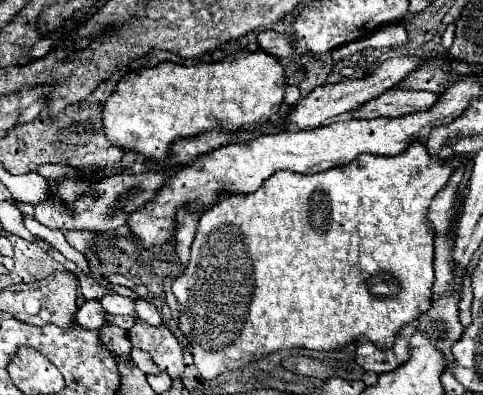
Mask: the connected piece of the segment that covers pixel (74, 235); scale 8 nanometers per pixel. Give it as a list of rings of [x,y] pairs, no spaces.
[[[65,231],[67,243],[79,253],[85,253],[87,247],[95,241],[95,237],[97,237],[97,233],[93,233],[93,231]]]

